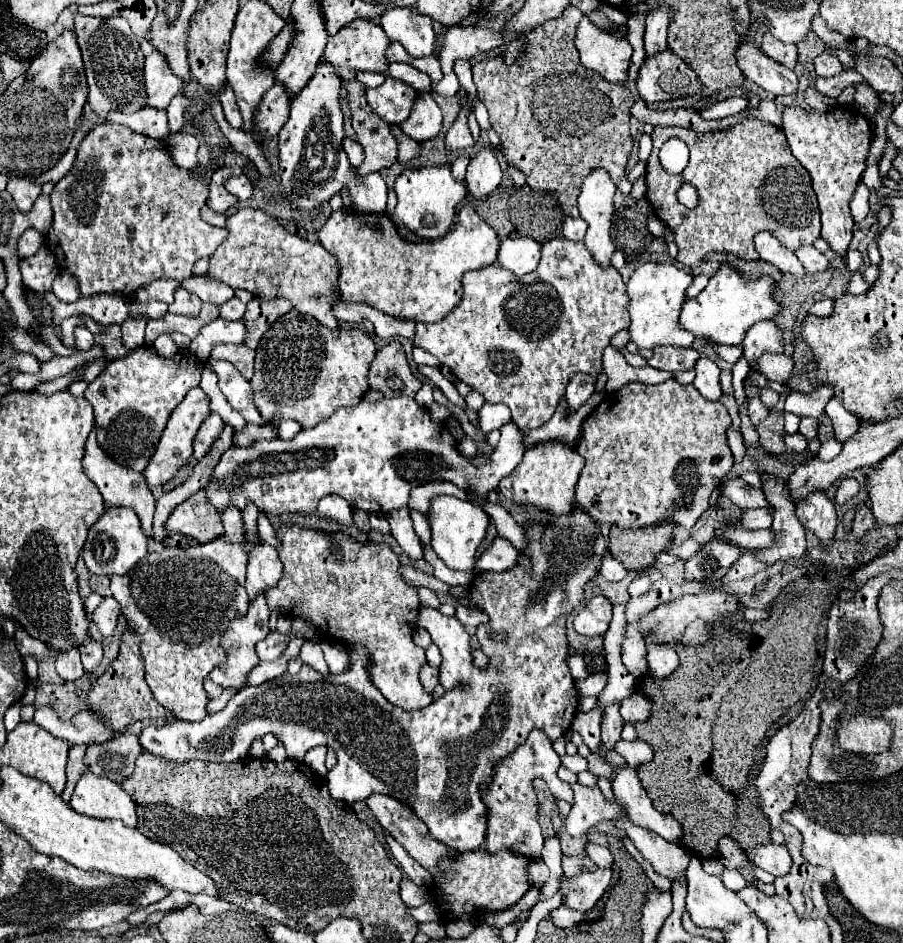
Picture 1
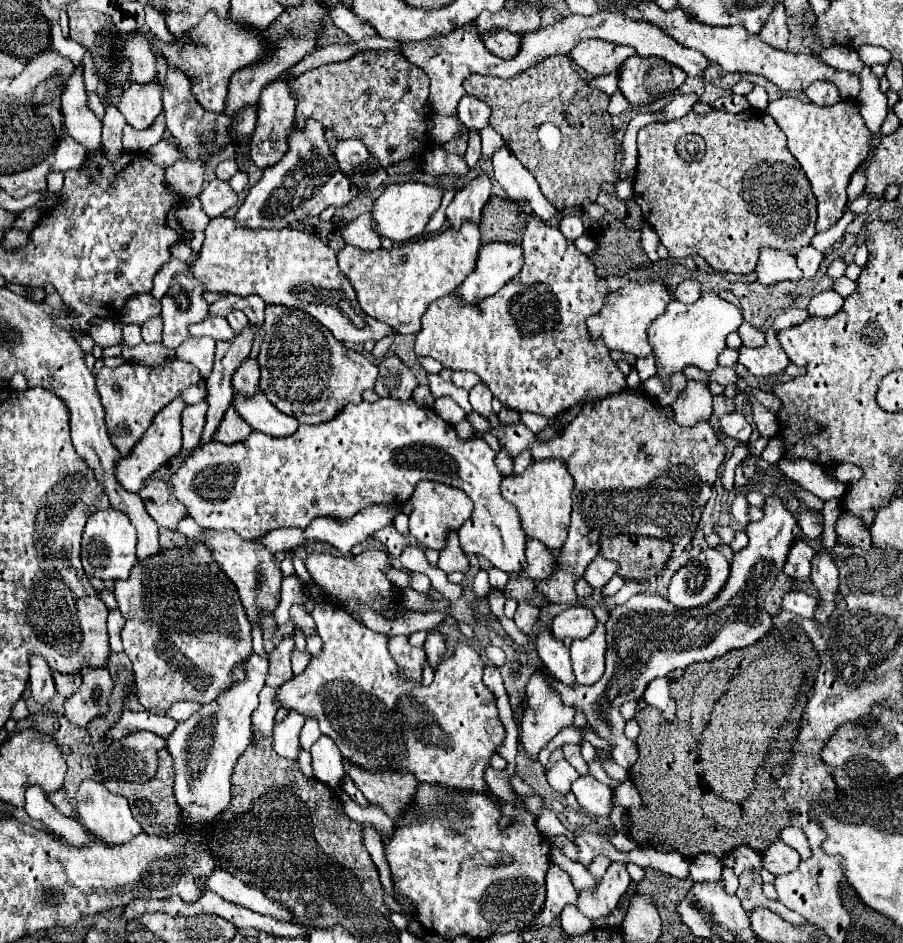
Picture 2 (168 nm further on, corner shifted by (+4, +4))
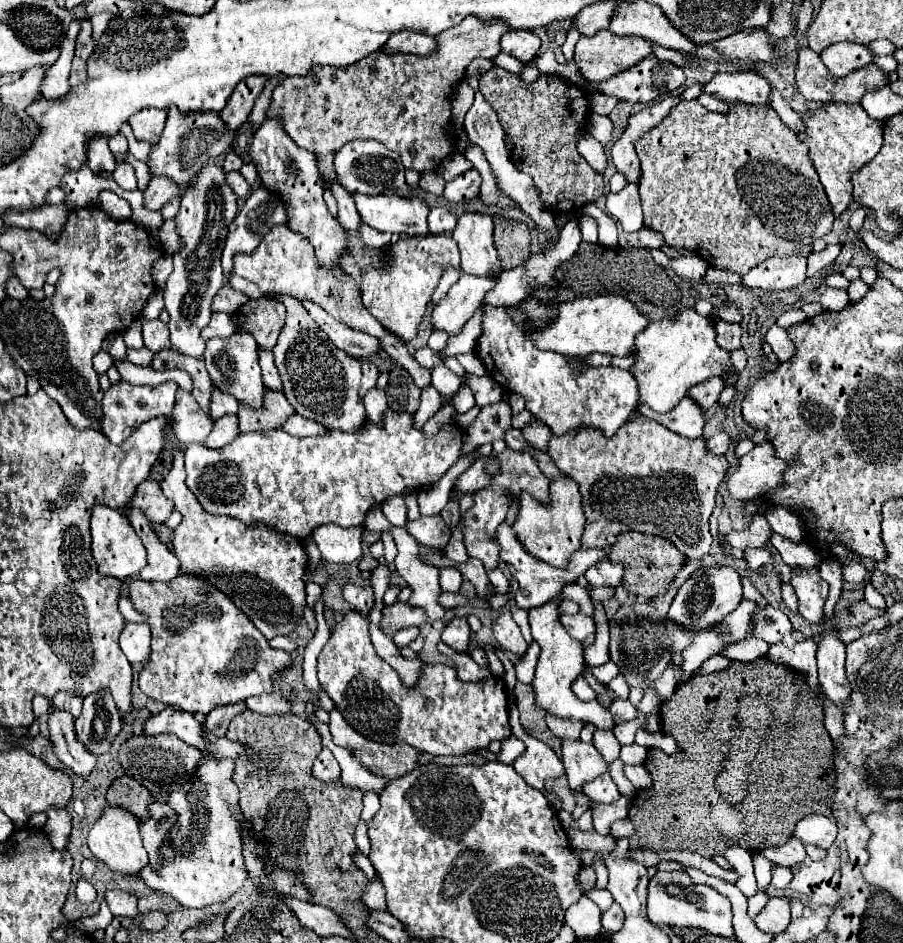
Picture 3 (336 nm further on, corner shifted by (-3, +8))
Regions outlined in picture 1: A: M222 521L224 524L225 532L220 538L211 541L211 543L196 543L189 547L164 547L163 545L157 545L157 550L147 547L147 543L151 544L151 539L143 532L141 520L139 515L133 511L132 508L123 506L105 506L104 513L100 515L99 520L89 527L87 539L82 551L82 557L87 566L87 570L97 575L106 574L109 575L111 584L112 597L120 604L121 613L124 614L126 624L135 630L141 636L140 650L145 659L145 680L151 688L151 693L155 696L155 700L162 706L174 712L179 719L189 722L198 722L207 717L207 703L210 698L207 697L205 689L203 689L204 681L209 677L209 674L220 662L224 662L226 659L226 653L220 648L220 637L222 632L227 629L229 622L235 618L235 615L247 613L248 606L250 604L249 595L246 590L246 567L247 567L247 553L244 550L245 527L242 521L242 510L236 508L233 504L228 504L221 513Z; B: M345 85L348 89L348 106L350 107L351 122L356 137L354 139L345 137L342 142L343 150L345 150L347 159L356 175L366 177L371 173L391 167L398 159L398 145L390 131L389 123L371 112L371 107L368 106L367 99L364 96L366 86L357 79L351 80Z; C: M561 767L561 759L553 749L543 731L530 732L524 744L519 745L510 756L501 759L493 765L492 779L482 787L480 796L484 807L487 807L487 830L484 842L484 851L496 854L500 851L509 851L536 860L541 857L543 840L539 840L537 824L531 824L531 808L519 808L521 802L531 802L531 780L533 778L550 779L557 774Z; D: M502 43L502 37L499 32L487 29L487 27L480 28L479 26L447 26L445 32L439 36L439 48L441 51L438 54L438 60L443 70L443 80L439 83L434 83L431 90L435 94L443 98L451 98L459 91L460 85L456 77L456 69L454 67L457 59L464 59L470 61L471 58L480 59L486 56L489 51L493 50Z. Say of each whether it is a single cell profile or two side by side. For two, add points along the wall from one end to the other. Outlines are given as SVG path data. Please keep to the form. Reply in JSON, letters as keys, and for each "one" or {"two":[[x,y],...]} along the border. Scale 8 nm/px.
{"A":{"two":[[150,549],[125,573],[112,573],[109,575]]},"B":{"two":[[355,137],[363,150],[363,159],[355,169]]},"C":"one","D":"one"}

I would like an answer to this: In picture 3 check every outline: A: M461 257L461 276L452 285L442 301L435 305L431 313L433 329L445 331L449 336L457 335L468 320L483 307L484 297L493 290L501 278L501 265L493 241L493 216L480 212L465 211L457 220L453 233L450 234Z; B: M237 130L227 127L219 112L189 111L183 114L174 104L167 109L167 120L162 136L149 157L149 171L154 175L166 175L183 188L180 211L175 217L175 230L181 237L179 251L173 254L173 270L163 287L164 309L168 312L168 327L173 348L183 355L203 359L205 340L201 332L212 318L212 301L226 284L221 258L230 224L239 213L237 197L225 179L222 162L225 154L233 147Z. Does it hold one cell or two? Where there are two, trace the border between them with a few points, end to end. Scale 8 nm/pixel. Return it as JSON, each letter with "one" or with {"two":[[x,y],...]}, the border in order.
{"A":{"two":[[461,273],[477,275],[500,273]]},"B":{"two":[[219,162],[208,163],[184,190]]}}

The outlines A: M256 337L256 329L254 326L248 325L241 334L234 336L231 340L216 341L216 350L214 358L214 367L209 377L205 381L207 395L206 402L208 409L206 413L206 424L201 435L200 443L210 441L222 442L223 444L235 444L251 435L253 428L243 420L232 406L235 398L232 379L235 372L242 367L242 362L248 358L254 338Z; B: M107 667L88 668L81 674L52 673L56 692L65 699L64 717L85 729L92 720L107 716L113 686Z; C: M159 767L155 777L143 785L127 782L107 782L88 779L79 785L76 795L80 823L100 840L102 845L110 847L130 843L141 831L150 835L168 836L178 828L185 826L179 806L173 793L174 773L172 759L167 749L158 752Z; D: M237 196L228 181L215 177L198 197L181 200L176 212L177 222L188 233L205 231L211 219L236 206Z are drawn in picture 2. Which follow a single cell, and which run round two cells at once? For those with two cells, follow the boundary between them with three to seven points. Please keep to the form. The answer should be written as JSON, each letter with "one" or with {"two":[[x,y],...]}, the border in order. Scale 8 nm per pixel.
{"A":{"two":[[231,405],[224,410],[222,418],[212,434],[213,440]]},"B":{"two":[[81,674],[81,684],[66,699]]},"C":{"two":[[102,781],[111,792],[117,792],[128,802],[132,815],[142,830]]},"D":{"two":[[198,196],[202,209],[212,218]]}}

